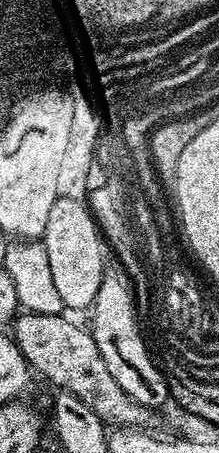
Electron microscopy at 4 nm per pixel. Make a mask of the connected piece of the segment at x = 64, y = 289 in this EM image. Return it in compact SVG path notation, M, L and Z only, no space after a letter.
M67 194L57 196L50 210L50 218L46 222L42 243L46 258L50 258L50 275L54 278L54 286L58 289L65 309L91 309L98 294L98 286L102 286L106 245L87 203L83 199L75 200Z

